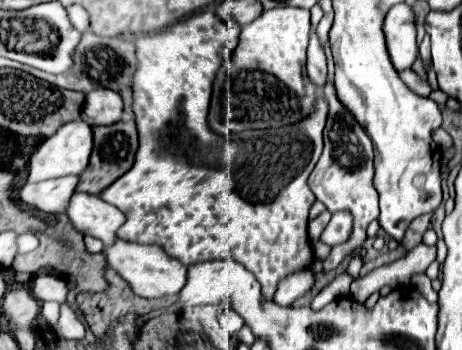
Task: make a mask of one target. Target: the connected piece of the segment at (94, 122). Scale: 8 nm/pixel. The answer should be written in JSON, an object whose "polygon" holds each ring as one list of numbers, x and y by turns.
{"polygon":[[92,90,92,94,86,94,84,106,82,106,82,120,90,126,106,126,114,124,122,118,122,98,114,90]]}

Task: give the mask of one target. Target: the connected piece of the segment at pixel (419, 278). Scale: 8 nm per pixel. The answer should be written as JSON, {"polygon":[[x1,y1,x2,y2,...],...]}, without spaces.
{"polygon":[[425,274,414,275,411,283,430,303,437,302,438,293,434,291,431,280]]}

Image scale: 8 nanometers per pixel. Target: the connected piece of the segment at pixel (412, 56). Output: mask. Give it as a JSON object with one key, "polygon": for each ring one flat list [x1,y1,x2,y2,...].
{"polygon":[[396,4,388,10,384,18,384,38,388,46,388,56,392,58,392,66,398,72,412,66,418,58,418,44,416,44,416,28,414,28,414,14,410,6]]}

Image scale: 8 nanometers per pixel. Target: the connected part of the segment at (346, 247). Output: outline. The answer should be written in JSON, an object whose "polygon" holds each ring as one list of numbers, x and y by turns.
{"polygon":[[332,72,328,76,328,82,324,84,324,96,326,96,328,106,330,106,328,122,324,128,324,152,322,152,314,172,310,174,308,184,310,184,310,190,314,192,314,196,326,206,326,210,330,210,332,214,338,210,348,210,354,218,352,238,348,238,348,242,344,242,340,246,334,246,330,250,328,258,324,260,324,270,332,270,352,250,356,250,364,244,368,224,378,218,378,194,376,194,376,188,372,184,372,178,374,178,372,142,366,136,366,132,362,130,362,126,356,122,356,118,338,102,336,88,332,82]]}

